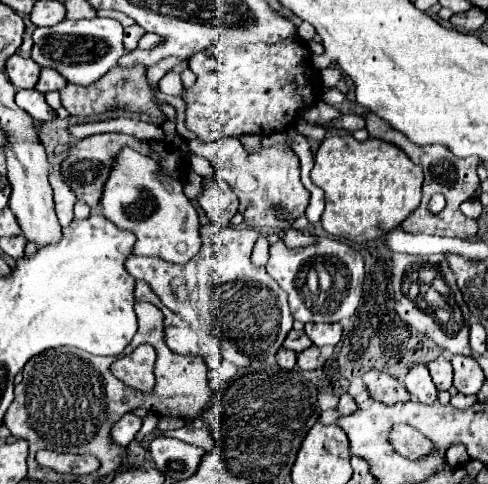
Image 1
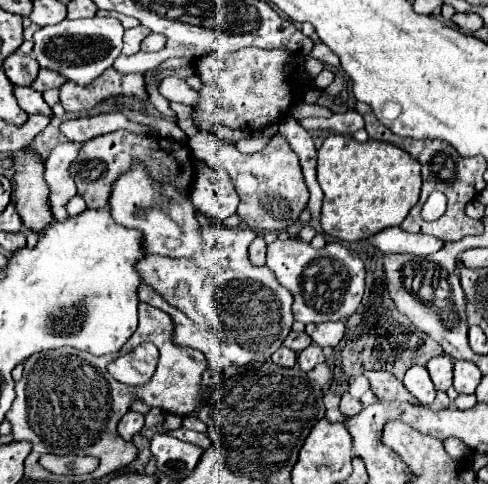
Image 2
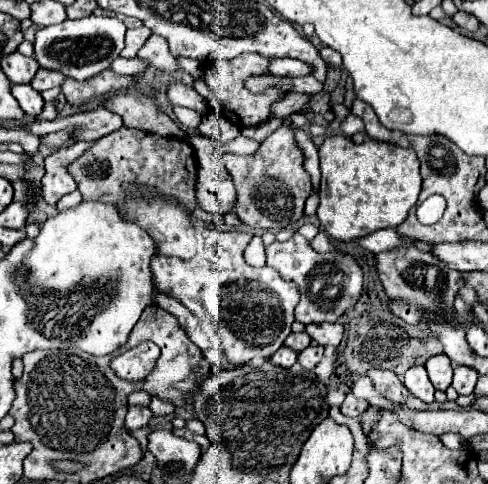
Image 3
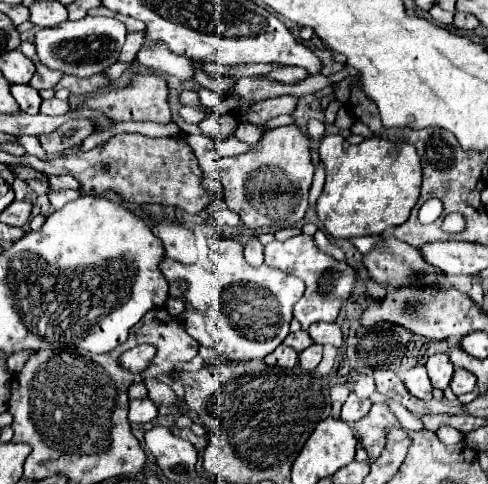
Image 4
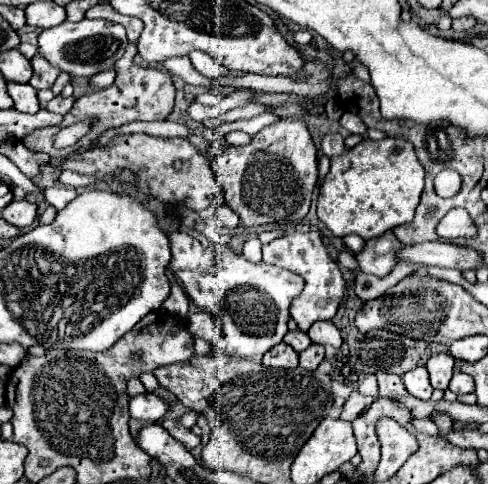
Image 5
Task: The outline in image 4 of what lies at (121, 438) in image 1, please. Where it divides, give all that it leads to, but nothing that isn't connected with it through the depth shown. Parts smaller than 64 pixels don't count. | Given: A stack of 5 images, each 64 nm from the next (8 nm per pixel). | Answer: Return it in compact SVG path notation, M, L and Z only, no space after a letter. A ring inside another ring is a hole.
M150 398L144 400L132 400L130 402L130 412L128 412L128 420L130 424L146 424L152 422L158 414L158 408L154 406L154 402Z

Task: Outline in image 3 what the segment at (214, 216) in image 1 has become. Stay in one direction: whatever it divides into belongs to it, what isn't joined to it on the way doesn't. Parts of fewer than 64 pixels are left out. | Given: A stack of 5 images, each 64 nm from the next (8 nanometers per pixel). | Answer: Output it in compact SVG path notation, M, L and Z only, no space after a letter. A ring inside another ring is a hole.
M192 134L188 142L196 150L198 160L198 184L196 184L198 208L218 216L232 212L232 208L236 206L236 188L230 174L220 164L218 156L212 152L212 140L200 134Z

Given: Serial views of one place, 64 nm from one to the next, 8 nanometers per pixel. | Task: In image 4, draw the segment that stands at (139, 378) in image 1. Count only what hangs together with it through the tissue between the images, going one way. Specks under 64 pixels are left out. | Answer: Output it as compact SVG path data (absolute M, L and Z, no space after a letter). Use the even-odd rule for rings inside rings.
M140 344L128 352L124 352L120 356L120 366L128 372L144 372L150 364L150 360L156 356L156 348L152 348L152 344Z

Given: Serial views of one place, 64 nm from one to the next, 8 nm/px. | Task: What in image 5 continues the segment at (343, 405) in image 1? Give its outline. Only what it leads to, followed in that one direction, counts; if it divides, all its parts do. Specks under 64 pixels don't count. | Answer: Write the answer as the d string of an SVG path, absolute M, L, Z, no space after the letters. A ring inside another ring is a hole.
M352 392L350 398L346 400L344 408L342 408L340 418L346 420L346 422L354 422L362 412L368 410L368 406L370 406L370 404L368 404L368 396L362 396L362 394L358 394L358 392Z

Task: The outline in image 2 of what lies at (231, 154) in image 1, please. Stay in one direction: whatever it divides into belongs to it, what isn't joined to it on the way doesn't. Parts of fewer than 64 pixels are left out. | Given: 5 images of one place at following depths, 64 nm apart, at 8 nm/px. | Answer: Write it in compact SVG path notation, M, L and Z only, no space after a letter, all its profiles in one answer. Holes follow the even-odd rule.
M274 136L272 142L256 154L250 154L248 158L232 158L232 142L230 140L216 140L218 146L216 154L208 158L212 162L210 166L216 170L226 170L238 196L238 216L246 226L252 230L268 230L268 232L282 232L288 226L292 226L300 212L308 204L308 188L302 180L302 170L298 164L298 156L288 148L288 142L282 136Z

